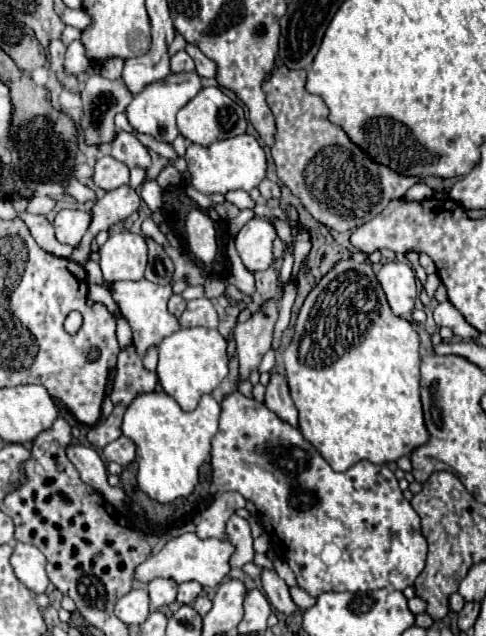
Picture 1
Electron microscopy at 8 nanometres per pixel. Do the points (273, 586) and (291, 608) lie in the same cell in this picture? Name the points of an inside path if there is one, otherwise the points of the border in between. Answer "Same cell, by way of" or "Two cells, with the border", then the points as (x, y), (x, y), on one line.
Same cell, by way of (276, 602)

